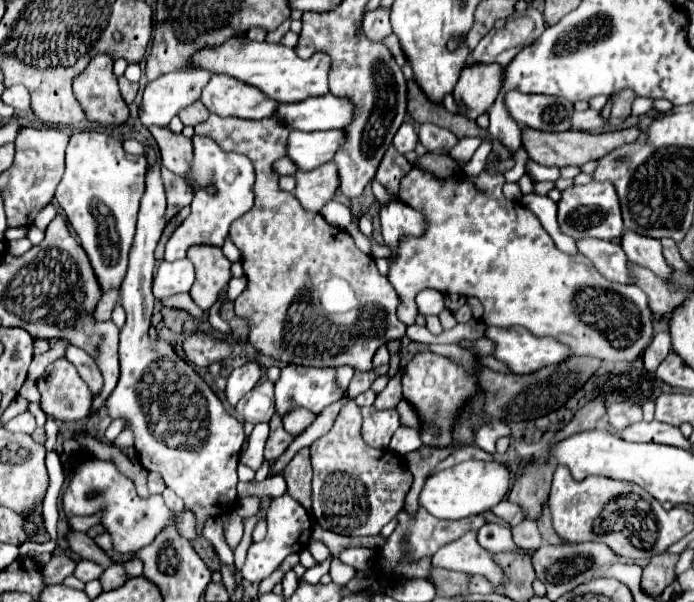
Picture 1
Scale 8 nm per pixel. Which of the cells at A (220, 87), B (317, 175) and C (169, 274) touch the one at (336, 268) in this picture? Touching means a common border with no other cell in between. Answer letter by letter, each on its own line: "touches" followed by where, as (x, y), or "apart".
A: touches (240, 117)
B: touches (301, 205)
C: apart

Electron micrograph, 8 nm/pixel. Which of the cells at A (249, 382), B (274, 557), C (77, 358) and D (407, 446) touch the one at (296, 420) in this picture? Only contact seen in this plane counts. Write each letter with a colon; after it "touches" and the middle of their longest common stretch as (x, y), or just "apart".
A: apart
B: apart
C: apart
D: apart

